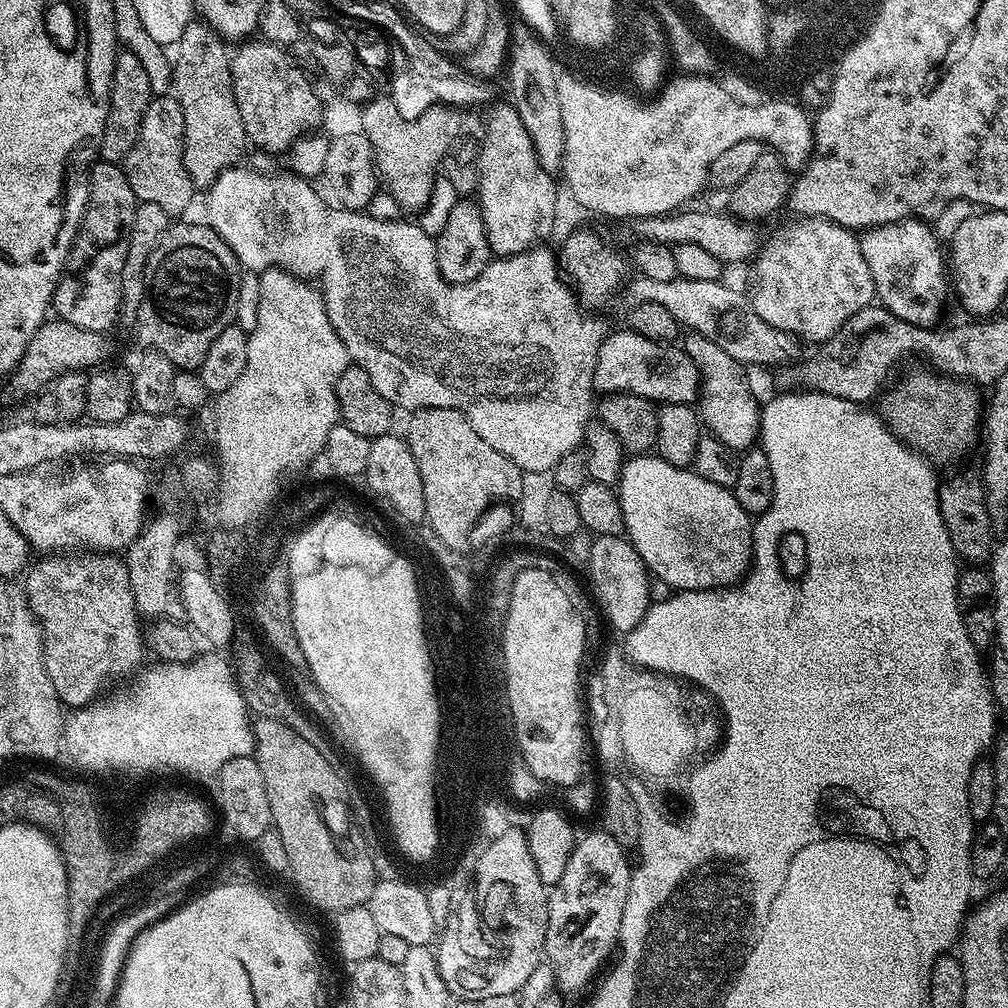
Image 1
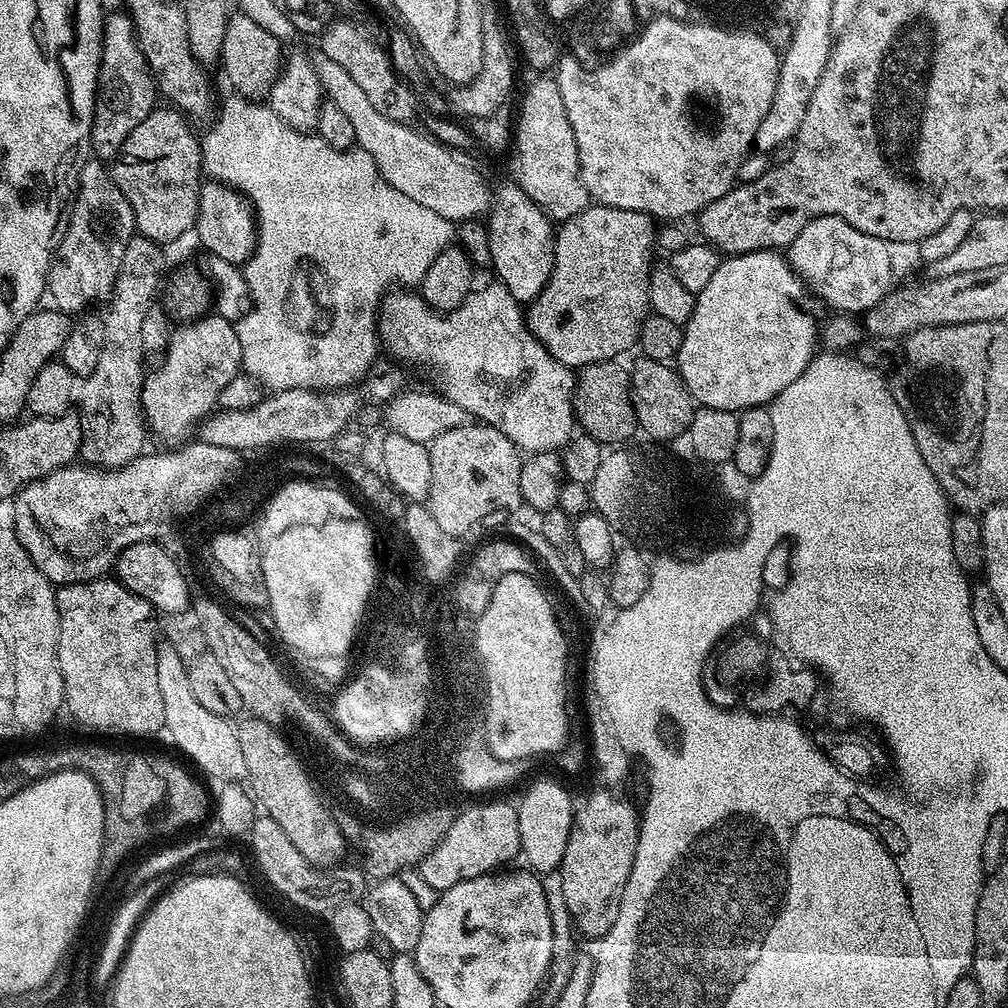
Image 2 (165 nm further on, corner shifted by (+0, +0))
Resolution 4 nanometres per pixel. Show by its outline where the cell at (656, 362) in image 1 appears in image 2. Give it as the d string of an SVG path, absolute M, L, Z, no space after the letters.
M779 251L747 252L741 256L728 256L721 259L718 270L714 270L714 278L710 278L710 282L706 282L706 290L702 290L698 294L694 314L690 314L687 324L683 325L682 346L674 361L682 382L688 393L692 395L693 401L700 406L713 407L714 410L730 411L735 414L743 412L746 408L762 408L771 405L776 396L782 394L782 390L786 390L786 386L790 386L790 382L794 382L794 378L798 378L798 374L802 374L802 370L806 370L806 366L818 352L818 324L816 328L815 318L803 308L804 299L807 296L810 296L810 292L805 281L800 279L800 276Z

